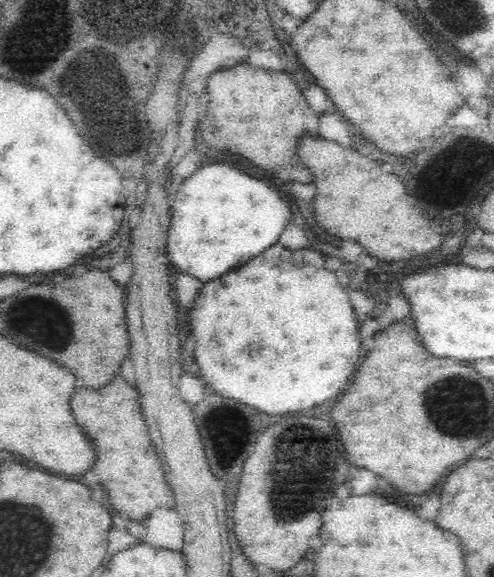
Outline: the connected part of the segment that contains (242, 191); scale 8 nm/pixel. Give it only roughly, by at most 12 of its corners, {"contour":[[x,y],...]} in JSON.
{"contour":[[223,162],[173,192],[166,255],[202,284],[278,242],[277,190]]}

